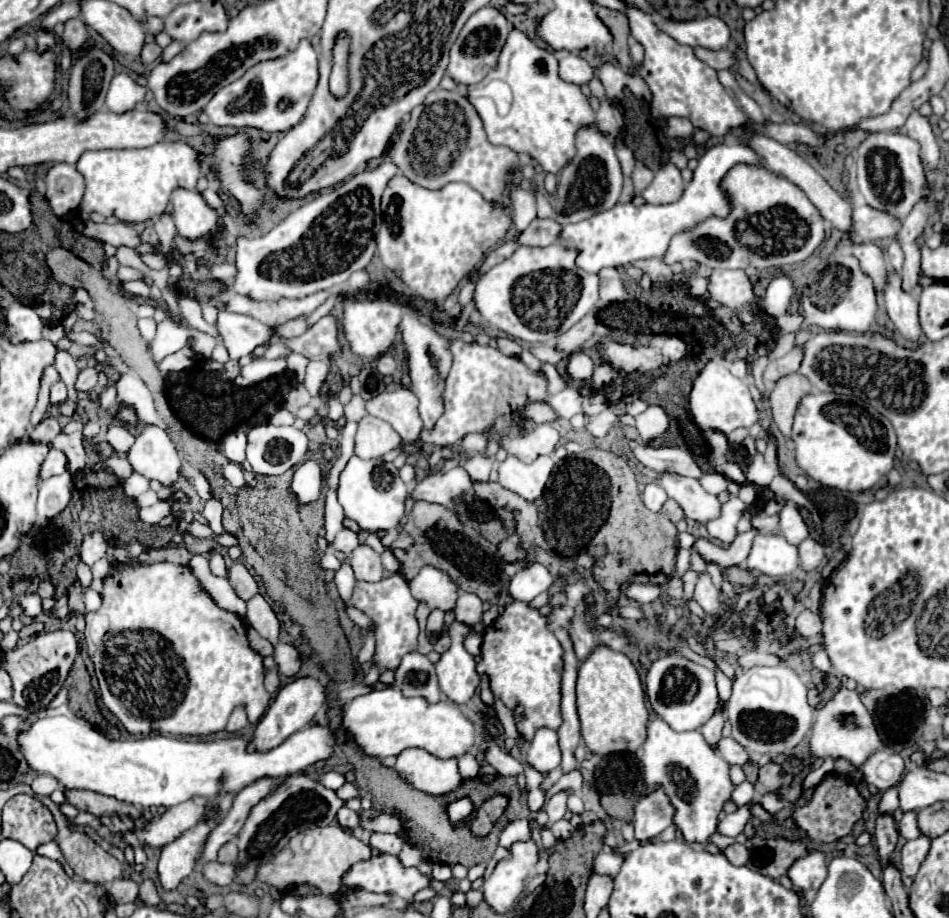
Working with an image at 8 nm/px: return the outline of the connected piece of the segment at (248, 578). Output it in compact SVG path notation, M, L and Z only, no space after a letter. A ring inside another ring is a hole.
M235 563L235 565L229 569L229 583L233 585L235 593L237 593L243 601L249 601L249 599L253 599L253 597L259 593L257 581L253 579L253 575L251 575L241 563Z

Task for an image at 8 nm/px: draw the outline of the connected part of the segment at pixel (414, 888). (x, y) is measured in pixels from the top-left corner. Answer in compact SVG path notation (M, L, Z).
M375 853L371 859L351 865L351 869L341 879L341 895L345 895L351 889L365 889L369 893L395 893L411 901L415 893L425 887L431 887L431 875L421 873L417 867L403 867L399 857L387 853Z

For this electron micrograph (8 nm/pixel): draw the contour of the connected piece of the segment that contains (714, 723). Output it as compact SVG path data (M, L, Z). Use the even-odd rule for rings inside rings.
M719 703L719 709L715 711L715 715L701 727L701 735L705 737L705 741L715 749L719 737L721 737L721 729L725 725L725 713L723 713L723 703Z

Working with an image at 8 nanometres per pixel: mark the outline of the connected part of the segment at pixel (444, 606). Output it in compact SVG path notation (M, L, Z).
M423 567L419 575L409 581L409 589L413 599L441 611L451 611L459 597L459 589L451 585L451 577L447 577L447 573L439 573L435 567Z

